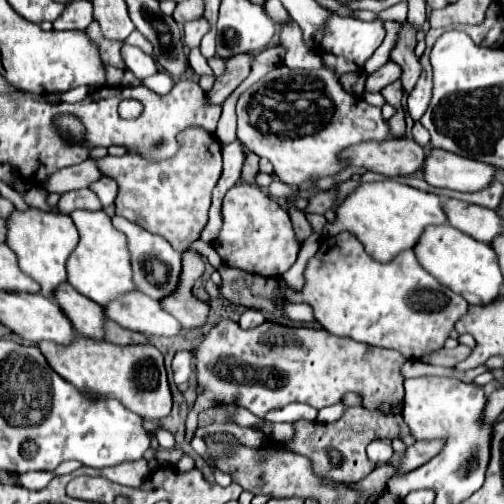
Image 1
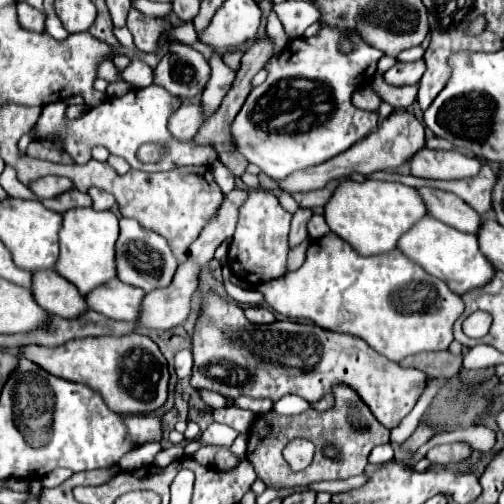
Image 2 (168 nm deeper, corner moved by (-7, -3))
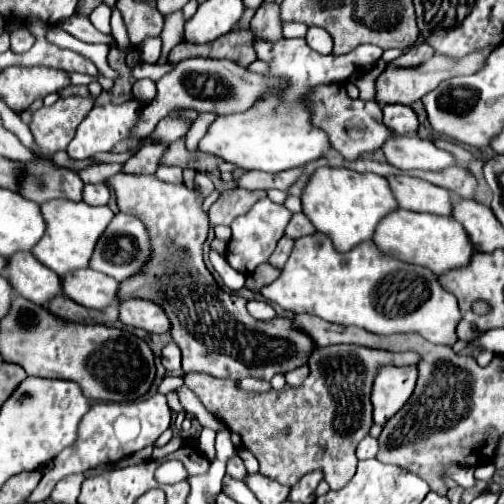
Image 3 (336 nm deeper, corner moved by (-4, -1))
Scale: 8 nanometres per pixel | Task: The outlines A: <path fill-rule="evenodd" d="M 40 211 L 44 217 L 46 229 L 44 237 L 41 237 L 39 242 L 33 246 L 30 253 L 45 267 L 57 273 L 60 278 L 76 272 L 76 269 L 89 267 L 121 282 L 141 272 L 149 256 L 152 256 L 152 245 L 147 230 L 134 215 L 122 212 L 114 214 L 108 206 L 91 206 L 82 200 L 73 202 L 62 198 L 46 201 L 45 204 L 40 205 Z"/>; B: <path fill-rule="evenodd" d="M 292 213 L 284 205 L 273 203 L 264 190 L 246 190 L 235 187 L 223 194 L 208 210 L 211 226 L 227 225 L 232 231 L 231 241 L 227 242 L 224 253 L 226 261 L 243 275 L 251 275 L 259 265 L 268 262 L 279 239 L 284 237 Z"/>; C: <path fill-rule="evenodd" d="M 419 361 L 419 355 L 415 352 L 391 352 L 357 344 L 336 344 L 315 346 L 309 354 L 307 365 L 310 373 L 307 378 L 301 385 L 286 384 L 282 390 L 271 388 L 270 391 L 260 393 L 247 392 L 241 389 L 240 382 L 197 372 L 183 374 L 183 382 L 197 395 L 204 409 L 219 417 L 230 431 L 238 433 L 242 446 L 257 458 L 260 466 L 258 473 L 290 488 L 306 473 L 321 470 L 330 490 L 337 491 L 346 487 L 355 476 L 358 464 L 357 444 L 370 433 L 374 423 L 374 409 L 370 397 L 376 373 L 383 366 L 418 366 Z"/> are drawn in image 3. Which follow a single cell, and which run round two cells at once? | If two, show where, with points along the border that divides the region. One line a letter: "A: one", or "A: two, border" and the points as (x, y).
A: two, border (114, 214), (96, 240), (91, 256), (88, 259), (88, 266)
B: two, border (266, 197), (259, 198), (242, 214), (239, 214), (230, 225)
C: one

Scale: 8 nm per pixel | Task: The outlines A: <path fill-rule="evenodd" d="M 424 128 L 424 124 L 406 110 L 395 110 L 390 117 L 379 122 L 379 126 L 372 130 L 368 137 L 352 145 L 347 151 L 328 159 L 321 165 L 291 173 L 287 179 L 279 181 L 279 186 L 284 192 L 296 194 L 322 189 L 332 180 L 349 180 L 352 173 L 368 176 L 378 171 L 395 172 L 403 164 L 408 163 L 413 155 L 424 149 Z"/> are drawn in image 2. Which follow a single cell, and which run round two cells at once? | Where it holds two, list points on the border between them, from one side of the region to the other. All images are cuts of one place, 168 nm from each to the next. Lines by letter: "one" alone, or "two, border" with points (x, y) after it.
A: one

